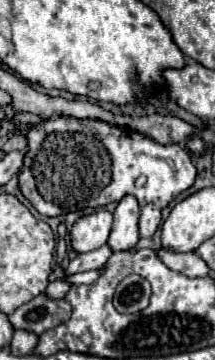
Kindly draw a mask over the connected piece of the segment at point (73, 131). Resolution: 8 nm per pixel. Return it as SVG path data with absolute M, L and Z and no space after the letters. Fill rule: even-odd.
M55 117L39 123L37 133L27 133L29 149L23 157L19 189L43 217L99 209L121 201L125 195L137 197L141 207L153 203L157 209L163 209L195 183L197 169L191 155L179 145L165 147L137 131L111 125L111 153L101 153L101 143L91 123L75 117ZM51 133L55 133L55 145L41 149L41 143ZM57 149L63 149L63 153Z

